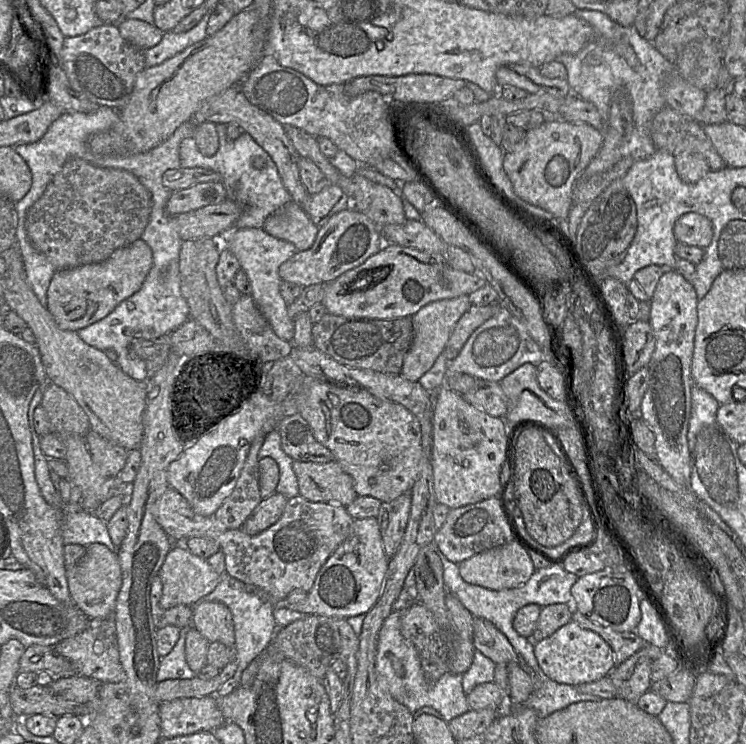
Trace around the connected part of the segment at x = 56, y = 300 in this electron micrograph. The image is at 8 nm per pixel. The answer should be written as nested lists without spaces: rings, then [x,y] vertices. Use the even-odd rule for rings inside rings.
[[[142,239],[115,250],[112,255],[98,263],[56,270],[48,291],[46,308],[57,325],[63,330],[79,331],[111,313],[122,301],[135,294],[143,285],[153,265],[153,253],[150,246]]]

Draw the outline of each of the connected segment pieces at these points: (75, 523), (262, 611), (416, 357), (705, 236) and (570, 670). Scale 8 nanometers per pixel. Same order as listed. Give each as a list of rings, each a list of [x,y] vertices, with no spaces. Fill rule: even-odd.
[[[88,511],[65,512],[62,515],[62,537],[64,545],[80,544],[88,546],[100,543],[118,555],[113,544],[107,523]]]
[[[223,574],[217,587],[202,598],[203,601],[217,601],[225,604],[231,611],[234,625],[235,650],[234,660],[237,670],[233,678],[241,681],[242,674],[248,665],[259,658],[272,641],[278,630],[273,612],[275,604],[266,599],[259,591],[247,587],[244,583],[228,574]]]
[[[460,295],[430,302],[411,316],[413,339],[403,359],[400,372],[403,378],[418,381],[432,367],[438,355],[444,350],[455,324],[470,306],[468,295]]]
[[[687,212],[676,220],[673,232],[678,242],[705,249],[711,243],[713,227],[706,216]]]
[[[570,621],[551,636],[534,642],[534,653],[543,673],[559,684],[578,686],[595,682],[611,673],[616,667],[610,645],[597,633]]]

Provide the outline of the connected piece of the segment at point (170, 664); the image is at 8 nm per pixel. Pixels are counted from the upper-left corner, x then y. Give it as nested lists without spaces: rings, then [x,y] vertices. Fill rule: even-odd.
[[[192,626],[180,629],[179,639],[171,652],[161,657],[156,677],[158,683],[167,679],[191,679],[195,677],[195,672],[190,669],[185,658],[185,640],[190,627]]]

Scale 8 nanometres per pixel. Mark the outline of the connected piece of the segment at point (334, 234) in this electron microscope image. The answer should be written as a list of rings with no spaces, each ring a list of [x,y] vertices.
[[[347,208],[335,213],[325,225],[319,227],[311,248],[297,251],[281,264],[279,275],[282,280],[302,287],[329,283],[344,272],[363,264],[384,244],[380,227],[375,222],[364,213],[354,208]]]

